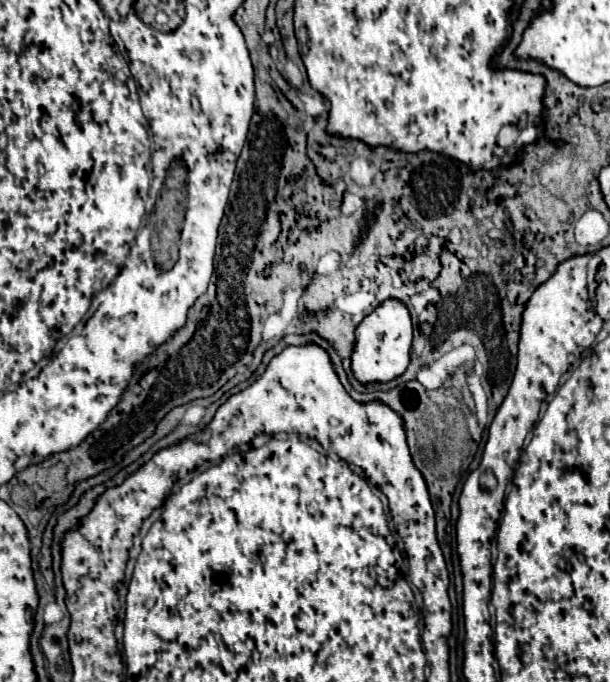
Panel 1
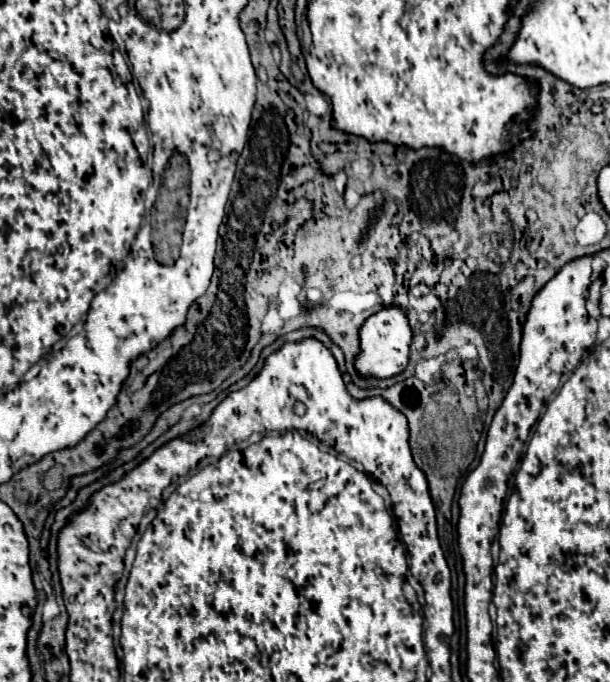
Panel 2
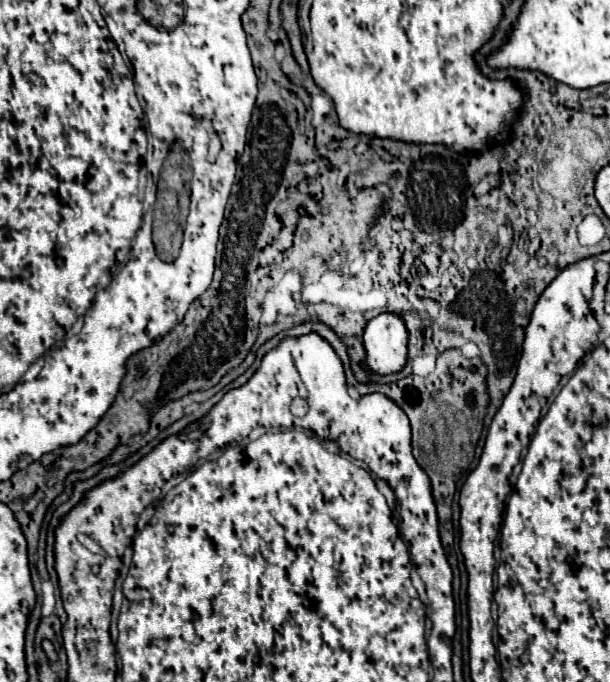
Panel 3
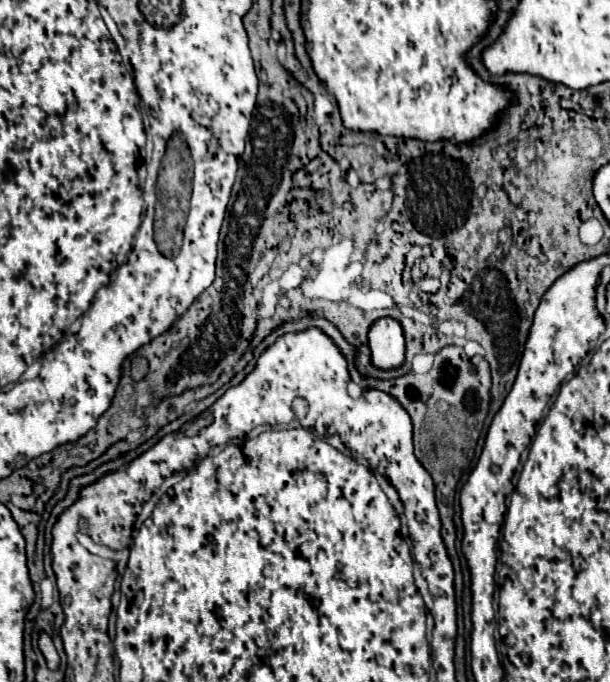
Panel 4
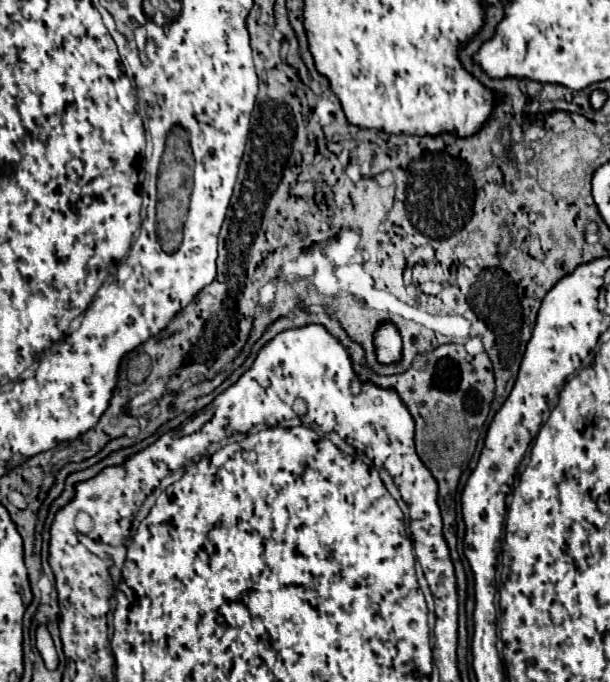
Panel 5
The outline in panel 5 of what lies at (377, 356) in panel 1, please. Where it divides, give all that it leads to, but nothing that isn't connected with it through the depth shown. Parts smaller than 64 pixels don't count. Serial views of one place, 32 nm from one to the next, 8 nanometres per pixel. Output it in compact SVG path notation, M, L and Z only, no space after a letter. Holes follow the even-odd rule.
M382 324L374 336L378 360L384 364L396 362L402 356L402 340L394 324Z

